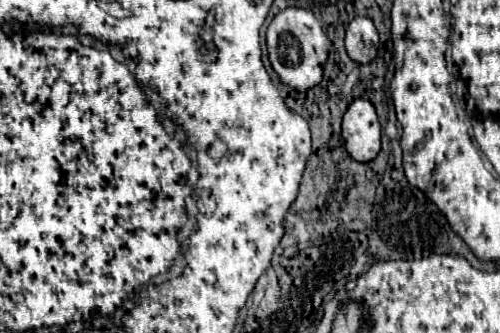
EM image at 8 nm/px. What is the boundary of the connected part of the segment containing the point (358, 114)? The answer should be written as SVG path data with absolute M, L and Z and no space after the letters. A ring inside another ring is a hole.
M357 98L343 116L343 140L349 156L357 162L373 160L381 150L381 124L375 106Z

